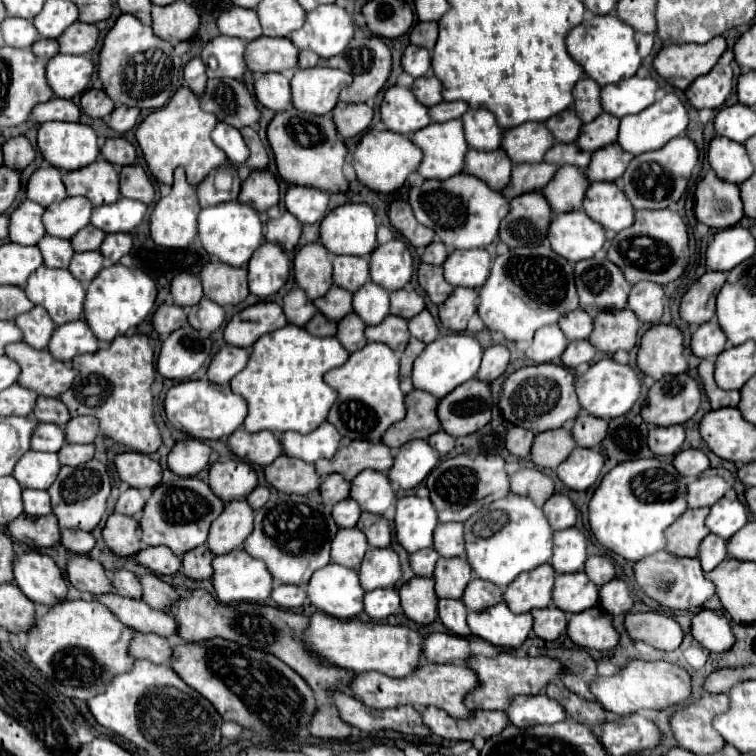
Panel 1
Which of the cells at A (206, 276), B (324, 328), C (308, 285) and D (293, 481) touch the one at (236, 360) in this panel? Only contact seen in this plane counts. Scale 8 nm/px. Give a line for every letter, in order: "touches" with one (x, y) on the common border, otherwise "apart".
A: apart
B: apart
C: apart
D: apart

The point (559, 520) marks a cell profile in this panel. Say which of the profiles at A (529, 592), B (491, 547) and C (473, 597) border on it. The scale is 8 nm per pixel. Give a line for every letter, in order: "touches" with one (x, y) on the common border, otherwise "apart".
A: apart
B: touches (546, 520)
C: apart

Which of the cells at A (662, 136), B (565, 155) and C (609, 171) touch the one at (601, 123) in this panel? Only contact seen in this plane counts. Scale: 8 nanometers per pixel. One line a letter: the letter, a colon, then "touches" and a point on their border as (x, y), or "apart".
A: touches (618, 130)
B: touches (582, 148)
C: touches (603, 147)

